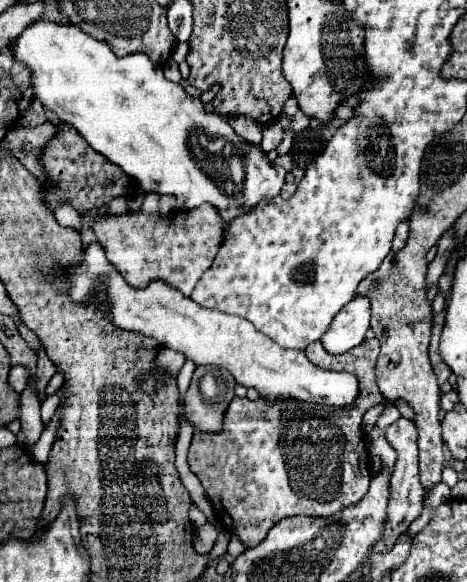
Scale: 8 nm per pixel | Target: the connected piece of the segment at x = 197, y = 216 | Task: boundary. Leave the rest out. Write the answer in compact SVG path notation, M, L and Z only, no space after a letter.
M149 193L144 199L142 210L138 212L126 212L120 216L108 212L98 214L92 222L92 230L106 250L112 266L130 286L148 286L152 278L160 278L176 286L182 294L190 296L200 276L212 266L224 224L214 206L198 206L196 210L160 214L157 210L159 201L159 194Z

